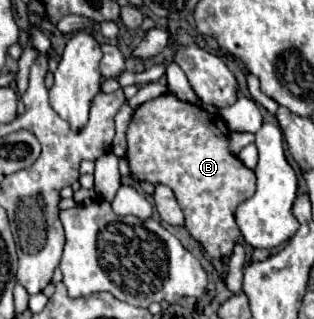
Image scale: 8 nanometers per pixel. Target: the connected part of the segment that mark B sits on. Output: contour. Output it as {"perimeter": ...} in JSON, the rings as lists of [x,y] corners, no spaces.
{"perimeter":[[[166,92],[150,102],[144,102],[134,110],[132,122],[128,126],[128,164],[134,180],[146,180],[150,184],[166,184],[176,194],[176,200],[186,218],[186,230],[194,240],[198,240],[212,260],[224,260],[232,254],[234,244],[240,238],[240,228],[234,220],[234,210],[240,202],[248,200],[256,190],[256,174],[246,168],[238,156],[228,150],[228,126],[224,120],[210,118],[200,106],[182,102],[174,94]]]}

